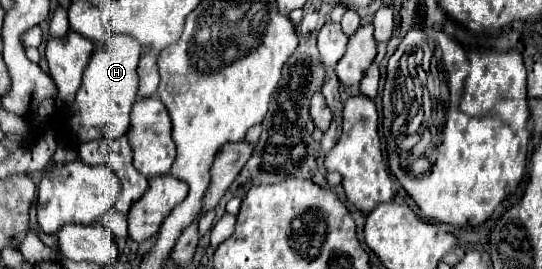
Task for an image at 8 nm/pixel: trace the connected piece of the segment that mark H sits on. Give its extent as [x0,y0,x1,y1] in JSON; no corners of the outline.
[68,36,140,142]

